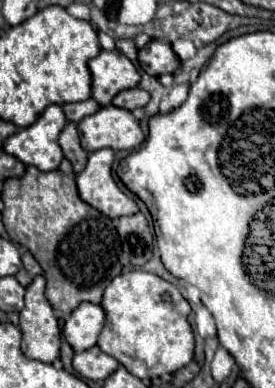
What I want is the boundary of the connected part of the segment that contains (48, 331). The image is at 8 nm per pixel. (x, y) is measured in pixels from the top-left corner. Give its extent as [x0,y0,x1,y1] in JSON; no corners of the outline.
[20,275,60,363]

